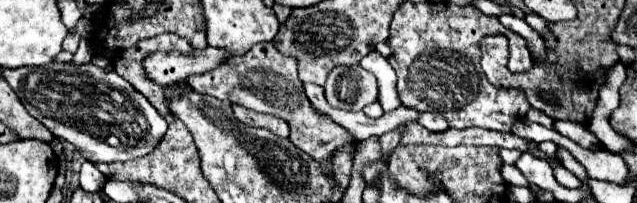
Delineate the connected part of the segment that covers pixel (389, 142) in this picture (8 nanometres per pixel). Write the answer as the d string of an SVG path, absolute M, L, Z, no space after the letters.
M400 125L400 127L396 127L394 131L390 131L390 133L386 133L386 135L382 135L380 137L380 141L382 141L382 161L384 163L388 163L388 157L390 157L390 153L392 153L392 149L400 143L400 137L404 135L404 127Z

